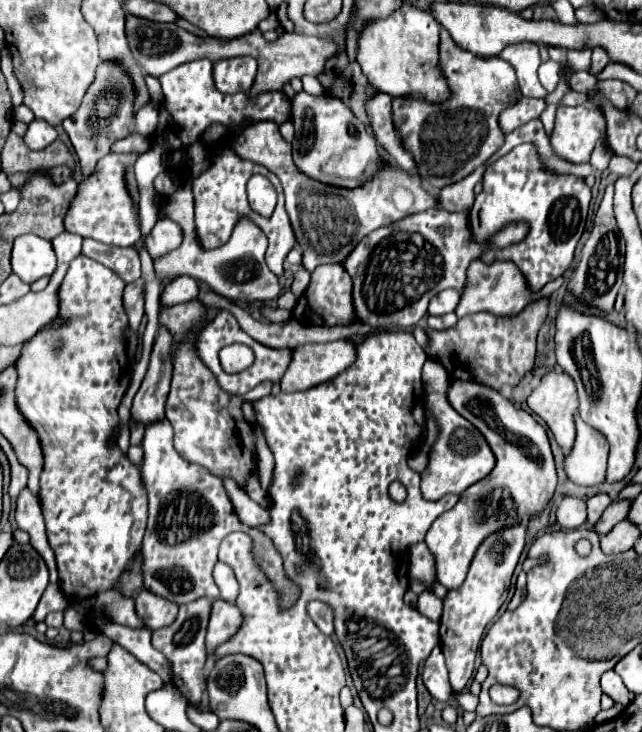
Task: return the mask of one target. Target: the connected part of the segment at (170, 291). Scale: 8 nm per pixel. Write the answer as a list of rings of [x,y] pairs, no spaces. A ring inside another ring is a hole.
[[[177,276],[174,283],[168,283],[166,289],[162,291],[162,305],[176,305],[176,303],[186,303],[194,301],[199,294],[197,281],[192,277]]]

